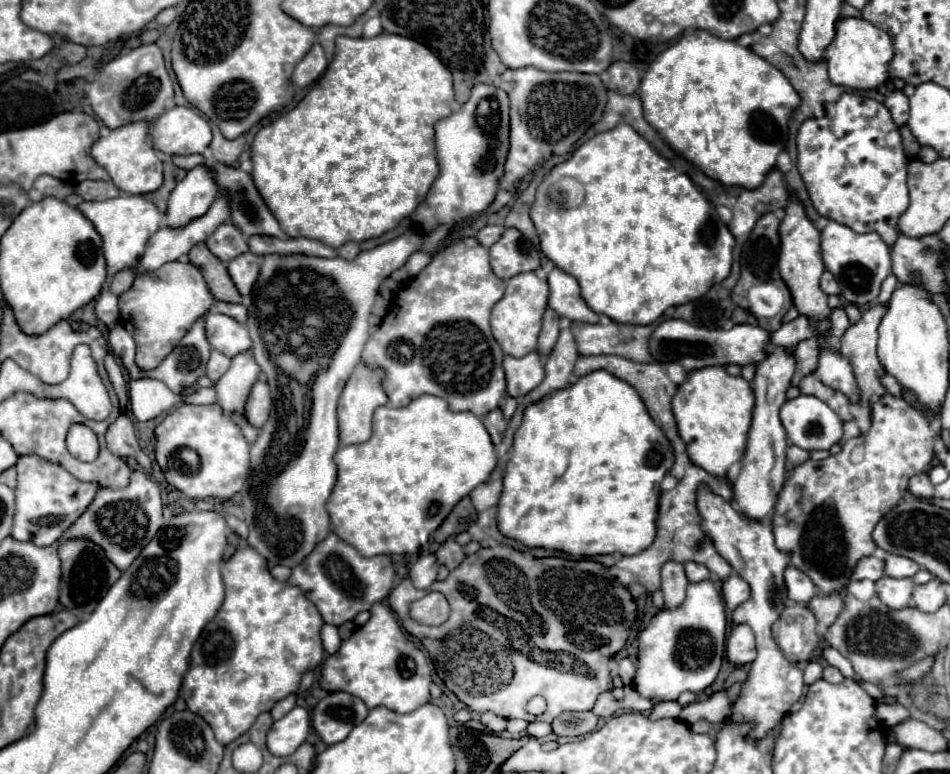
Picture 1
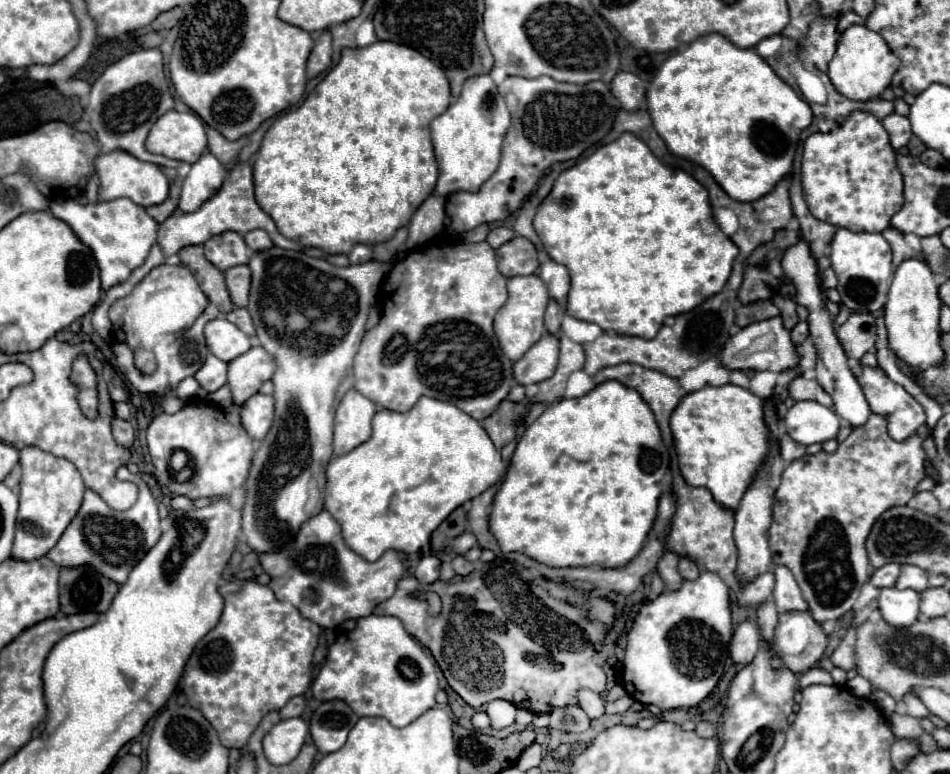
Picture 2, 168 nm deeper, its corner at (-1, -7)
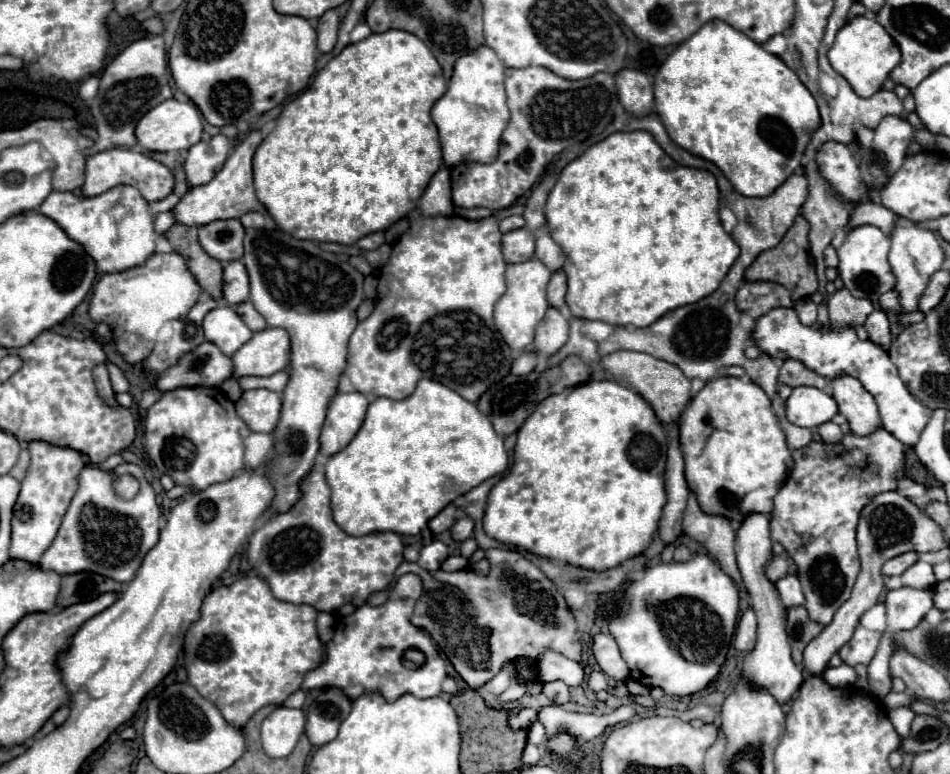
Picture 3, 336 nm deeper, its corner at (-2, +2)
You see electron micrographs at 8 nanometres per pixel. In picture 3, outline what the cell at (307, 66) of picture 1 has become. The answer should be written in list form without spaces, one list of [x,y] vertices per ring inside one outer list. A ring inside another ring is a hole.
[[[335,9],[327,11],[319,19],[317,27],[317,51],[319,53],[331,53],[337,43],[337,31],[339,31],[339,15]]]

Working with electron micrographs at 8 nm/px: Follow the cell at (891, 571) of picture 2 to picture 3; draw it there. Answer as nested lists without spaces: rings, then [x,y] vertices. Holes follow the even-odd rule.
[[[903,553],[903,555],[897,555],[897,557],[893,557],[893,559],[889,559],[883,567],[881,567],[881,571],[883,571],[883,575],[901,575],[907,567],[911,567],[915,561],[917,561],[917,553]]]

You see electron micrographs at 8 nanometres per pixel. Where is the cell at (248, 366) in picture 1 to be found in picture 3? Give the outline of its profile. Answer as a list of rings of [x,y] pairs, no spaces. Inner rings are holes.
[[[283,329],[257,331],[233,357],[233,377],[269,377],[289,363],[289,335]]]

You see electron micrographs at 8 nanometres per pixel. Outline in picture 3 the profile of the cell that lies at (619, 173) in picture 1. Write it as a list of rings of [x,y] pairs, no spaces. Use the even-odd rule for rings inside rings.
[[[621,131],[621,133],[611,133],[603,141],[591,145],[581,157],[571,161],[559,175],[553,191],[549,193],[547,205],[545,205],[545,217],[547,217],[547,227],[551,231],[553,241],[563,249],[567,255],[567,263],[563,267],[569,289],[567,289],[567,305],[573,313],[573,317],[581,319],[597,319],[609,325],[633,325],[633,327],[649,327],[655,323],[659,317],[663,317],[667,311],[673,311],[681,305],[697,303],[699,299],[711,295],[723,281],[723,277],[729,273],[731,265],[739,257],[739,247],[733,241],[729,233],[725,233],[721,219],[719,219],[719,189],[715,177],[705,171],[705,169],[693,169],[693,167],[683,167],[675,163],[653,139],[651,133],[647,131]]]

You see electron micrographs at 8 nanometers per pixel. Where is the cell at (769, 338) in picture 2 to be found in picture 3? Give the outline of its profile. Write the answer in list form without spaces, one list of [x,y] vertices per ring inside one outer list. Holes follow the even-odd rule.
[[[777,307],[755,321],[753,341],[763,353],[767,353],[775,359],[777,357],[779,359],[797,359],[805,367],[809,367],[811,371],[815,371],[827,379],[835,379],[843,373],[857,377],[863,383],[863,387],[875,397],[883,427],[895,439],[899,439],[901,443],[905,443],[909,447],[913,447],[917,443],[923,427],[927,425],[927,419],[931,417],[931,409],[925,407],[921,401],[917,401],[909,393],[909,389],[903,385],[903,381],[897,373],[897,367],[889,359],[889,353],[883,351],[879,345],[875,345],[869,339],[859,341],[853,327],[843,327],[841,331],[825,329],[819,325],[807,327],[807,325],[801,325],[795,309]]]

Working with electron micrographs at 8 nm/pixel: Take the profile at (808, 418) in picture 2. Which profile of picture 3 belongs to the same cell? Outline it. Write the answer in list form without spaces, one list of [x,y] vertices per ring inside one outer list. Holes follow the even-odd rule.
[[[795,387],[787,399],[787,419],[797,427],[819,427],[837,413],[835,399],[815,387]]]

